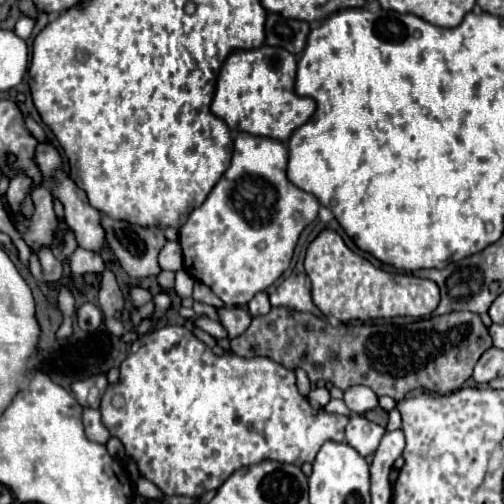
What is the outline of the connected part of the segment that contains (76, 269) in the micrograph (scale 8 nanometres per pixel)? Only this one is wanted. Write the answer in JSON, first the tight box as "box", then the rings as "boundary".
{"box":[70,251,106,281],"boundary":[[[74,251],[70,265],[72,265],[72,281],[74,277],[80,277],[84,273],[104,273],[106,269],[102,257],[96,255],[94,251]]]}

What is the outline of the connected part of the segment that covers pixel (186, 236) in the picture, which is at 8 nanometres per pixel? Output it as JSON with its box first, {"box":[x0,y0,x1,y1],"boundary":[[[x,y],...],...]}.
{"box":[178,133,318,307],"boundary":[[[238,133],[230,167],[214,185],[206,201],[196,207],[188,221],[180,227],[178,241],[184,251],[186,273],[208,285],[228,307],[244,307],[256,293],[268,289],[290,267],[302,229],[318,215],[318,199],[312,193],[300,191],[286,179],[286,165],[288,149],[284,143],[268,137]]]}

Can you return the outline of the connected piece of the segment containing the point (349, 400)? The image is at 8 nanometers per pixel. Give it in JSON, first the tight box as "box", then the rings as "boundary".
{"box":[344,385,378,415],"boundary":[[[354,385],[344,391],[344,403],[352,413],[364,415],[366,411],[372,411],[378,407],[378,395],[364,385]]]}

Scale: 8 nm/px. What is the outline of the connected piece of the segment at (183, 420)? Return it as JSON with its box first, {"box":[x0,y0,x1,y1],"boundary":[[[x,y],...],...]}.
{"box":[100,325,348,497],"boundary":[[[180,325],[160,327],[156,331],[150,331],[142,337],[138,337],[132,343],[128,359],[124,359],[120,365],[120,379],[118,379],[118,383],[108,385],[108,389],[102,397],[100,411],[102,411],[104,427],[108,427],[110,435],[114,435],[122,441],[126,455],[130,455],[136,461],[140,475],[146,477],[148,481],[152,481],[156,487],[160,487],[166,495],[186,495],[186,497],[200,497],[206,491],[220,487],[220,483],[224,483],[224,479],[228,479],[228,475],[232,475],[232,471],[238,471],[240,467],[246,467],[252,463],[260,463],[264,459],[276,459],[282,463],[296,463],[296,465],[312,463],[316,453],[324,445],[324,441],[344,441],[344,429],[348,425],[346,415],[334,415],[334,413],[312,409],[308,399],[302,397],[296,389],[294,371],[280,367],[280,363],[272,363],[272,359],[244,359],[244,357],[228,355],[228,353],[218,357],[212,353],[212,349],[208,345],[204,345],[198,337],[194,337],[192,331],[188,331],[186,327],[180,327]]]}

